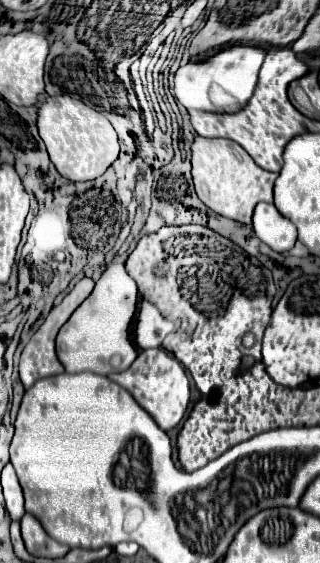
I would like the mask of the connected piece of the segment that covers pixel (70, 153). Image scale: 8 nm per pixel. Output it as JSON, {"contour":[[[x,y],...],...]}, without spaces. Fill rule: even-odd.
{"contour":[[[78,94],[50,96],[38,110],[38,130],[56,170],[72,180],[94,180],[118,158],[118,136],[104,112],[86,104]]]}

